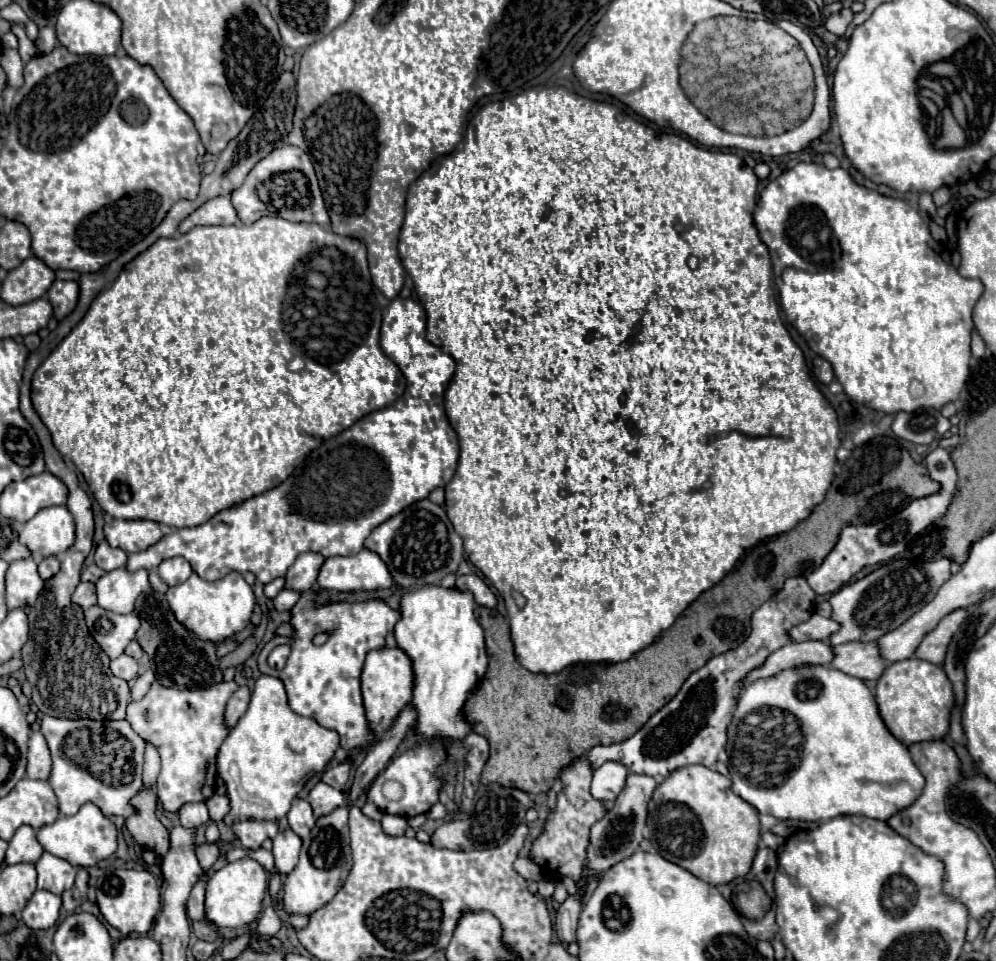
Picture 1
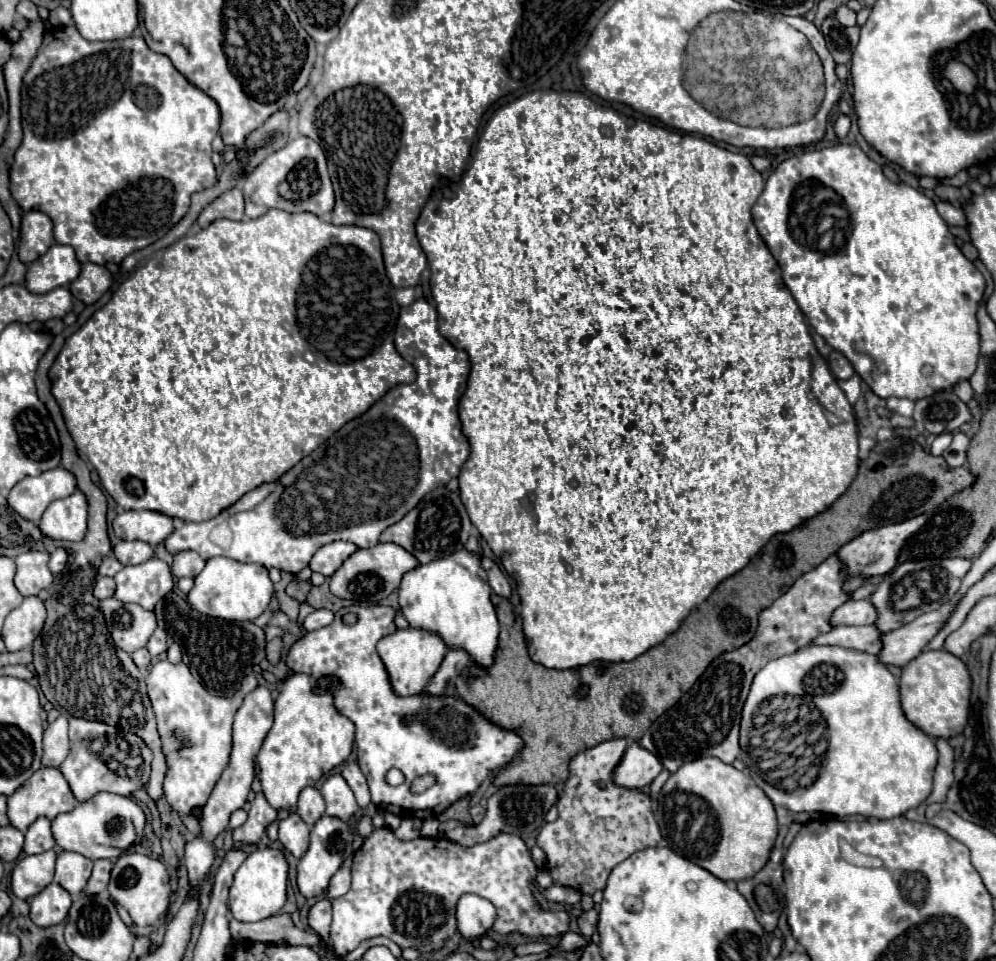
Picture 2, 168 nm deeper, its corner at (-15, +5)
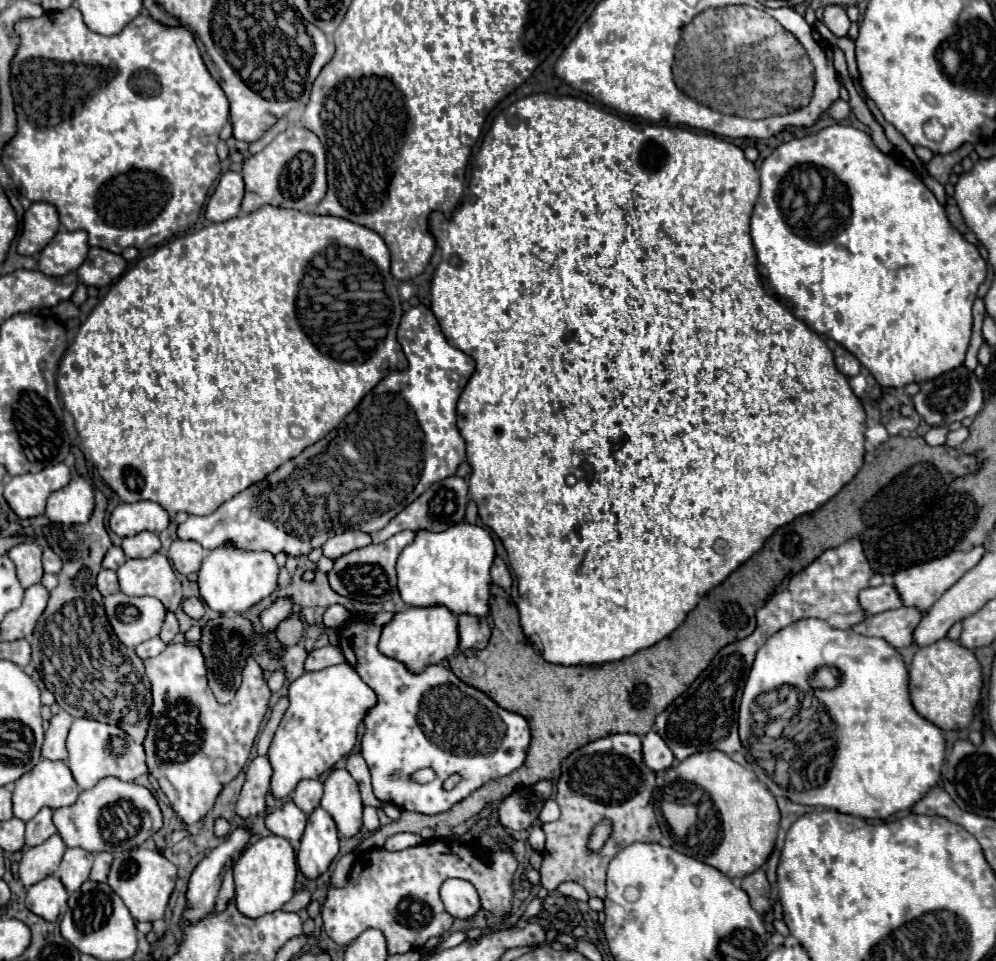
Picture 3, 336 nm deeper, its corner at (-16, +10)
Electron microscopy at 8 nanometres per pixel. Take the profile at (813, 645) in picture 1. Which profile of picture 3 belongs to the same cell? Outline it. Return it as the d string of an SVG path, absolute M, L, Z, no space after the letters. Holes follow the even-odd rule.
M902 606L898 610L888 610L876 616L870 616L868 622L860 622L860 626L854 626L858 634L864 636L878 636L884 638L894 648L904 648L914 642L912 634L914 628L920 624L924 612L916 606Z

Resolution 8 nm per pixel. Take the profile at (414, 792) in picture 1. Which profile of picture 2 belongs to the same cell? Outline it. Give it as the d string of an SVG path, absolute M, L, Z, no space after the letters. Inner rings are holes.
M353 605L337 611L331 625L305 633L301 639L297 639L291 645L285 663L289 671L295 673L335 679L335 687L331 691L333 705L357 727L359 767L369 783L373 803L399 817L431 819L441 815L457 799L475 793L491 771L509 765L521 749L521 739L515 733L503 731L483 719L459 697L397 697L391 691L385 665L375 651L377 641L395 631L393 607ZM349 611L359 615L359 621L351 627L339 621L341 615ZM393 767L405 775L405 781L397 787L385 781L387 771ZM421 775L433 775L437 781L423 793L413 795L409 791L411 781Z

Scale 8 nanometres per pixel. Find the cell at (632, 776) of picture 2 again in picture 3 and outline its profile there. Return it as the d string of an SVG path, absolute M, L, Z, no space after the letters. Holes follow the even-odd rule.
M656 730L648 732L642 738L642 750L644 750L644 762L646 762L646 766L652 768L652 770L656 770L656 772L662 772L662 770L670 768L672 762L674 762L672 750L668 748L668 744L660 738L660 734Z

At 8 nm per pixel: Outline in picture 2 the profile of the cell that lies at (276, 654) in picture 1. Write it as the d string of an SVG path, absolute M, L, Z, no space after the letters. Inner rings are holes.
M317 609L317 611L313 611L311 615L305 617L303 627L305 627L305 631L315 631L315 629L321 629L321 627L329 625L333 621L333 617L335 615L329 609Z

